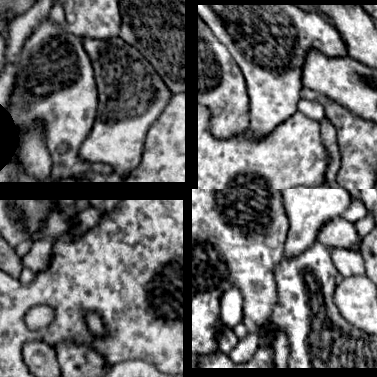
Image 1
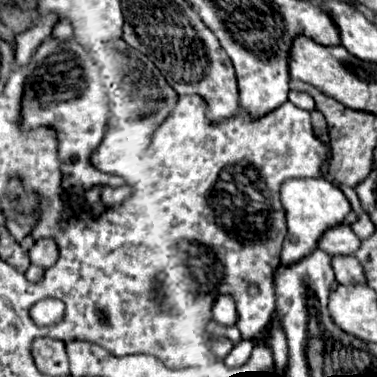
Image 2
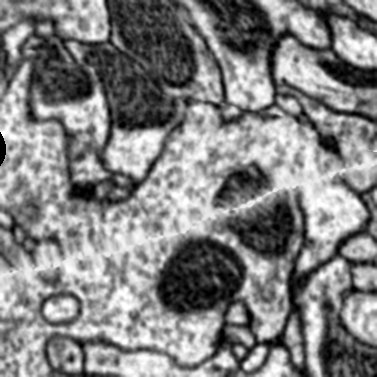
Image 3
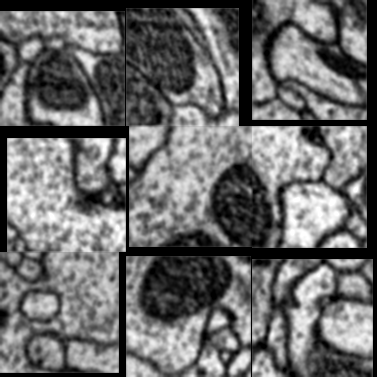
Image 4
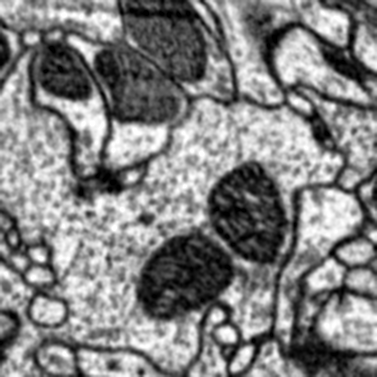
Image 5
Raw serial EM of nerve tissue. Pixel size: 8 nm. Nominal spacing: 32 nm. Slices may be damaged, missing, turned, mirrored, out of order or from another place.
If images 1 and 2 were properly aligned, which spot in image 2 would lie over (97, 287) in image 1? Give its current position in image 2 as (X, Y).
(104, 281)

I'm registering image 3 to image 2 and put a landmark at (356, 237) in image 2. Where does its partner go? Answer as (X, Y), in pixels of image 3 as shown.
(371, 242)

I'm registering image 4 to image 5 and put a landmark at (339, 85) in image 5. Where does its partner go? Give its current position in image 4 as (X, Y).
(329, 79)

